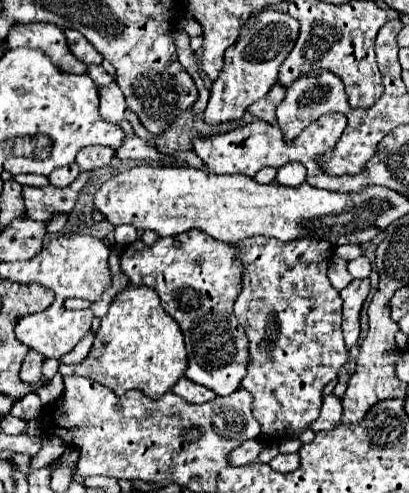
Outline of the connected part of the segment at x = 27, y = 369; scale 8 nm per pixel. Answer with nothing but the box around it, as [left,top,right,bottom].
[19,349,45,383]

